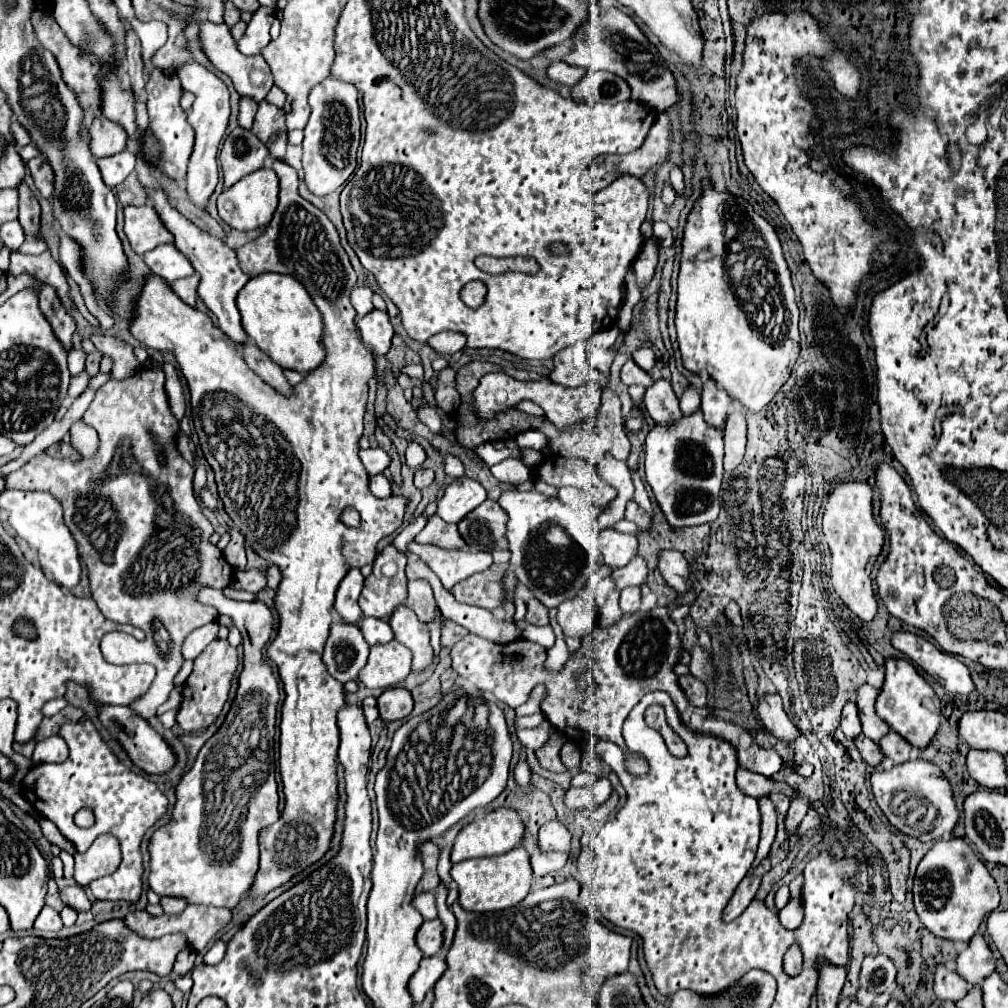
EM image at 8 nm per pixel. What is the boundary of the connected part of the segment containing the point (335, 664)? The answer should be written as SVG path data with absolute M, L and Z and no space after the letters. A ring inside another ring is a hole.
M335 619L323 651L323 663L327 671L339 681L357 681L359 671L365 667L369 657L369 645L357 625Z

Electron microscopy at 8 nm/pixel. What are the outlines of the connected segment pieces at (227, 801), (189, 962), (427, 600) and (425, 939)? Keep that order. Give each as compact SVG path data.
M201 589L199 601L205 605L215 605L221 615L229 615L235 621L237 629L243 635L243 669L239 673L239 687L235 693L235 701L223 725L201 747L197 761L177 785L177 803L169 825L157 829L151 837L149 885L159 897L183 897L187 899L189 905L215 905L215 907L233 909L243 897L247 897L247 891L253 885L253 877L257 873L259 829L279 819L279 809L277 809L279 795L275 783L273 747L275 747L275 715L277 715L281 693L273 669L263 661L263 649L267 647L273 633L275 611L261 601L245 603L245 601L227 599L223 591L215 591L215 589Z
M185 947L185 949L177 955L177 961L175 961L173 971L175 971L177 975L187 975L187 973L193 969L193 965L195 965L195 957L197 957L197 953L195 953L191 947Z
M417 579L417 581L409 581L409 597L405 603L409 609L415 611L415 615L423 621L423 623L431 623L437 617L437 601L433 597L433 589L429 585L429 581L425 579Z
M439 919L425 921L417 931L417 945L425 957L437 955L443 945L443 923Z

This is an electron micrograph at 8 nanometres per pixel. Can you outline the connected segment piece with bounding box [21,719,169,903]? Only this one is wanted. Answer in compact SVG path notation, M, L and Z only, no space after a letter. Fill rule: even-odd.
M89 719L77 723L64 723L59 731L59 735L66 741L69 747L68 759L60 764L42 763L42 765L33 767L33 769L25 775L25 779L21 781L21 783L23 783L23 795L31 801L33 809L35 809L41 817L53 821L53 823L57 825L57 829L61 831L61 835L63 835L65 839L69 839L69 841L77 847L77 851L81 851L81 853L89 849L89 845L95 841L97 835L101 835L101 833L111 833L111 835L115 835L115 837L119 839L119 843L121 843L123 861L121 861L119 869L117 869L113 875L103 877L103 879L97 879L97 881L93 881L89 887L91 887L91 891L93 891L93 895L95 895L97 899L137 903L137 901L141 899L141 891L143 891L143 881L141 881L141 877L143 877L143 857L141 857L139 845L141 845L141 839L143 839L145 831L147 831L149 827L153 827L153 825L167 813L169 801L167 801L167 797L157 789L155 783L151 783L151 781L147 781L145 777L133 773L129 767L125 767L125 765L113 755L113 751L109 749L109 745L105 743L105 739L101 737L101 733L95 729L95 725L93 725ZM81 807L87 807L87 809L91 809L91 811L95 813L95 825L89 827L89 829L79 829L79 827L73 823L73 815L75 815Z

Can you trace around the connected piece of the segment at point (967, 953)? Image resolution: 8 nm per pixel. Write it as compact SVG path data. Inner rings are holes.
M975 935L969 947L957 957L957 973L971 985L983 984L983 979L995 971L995 959L981 935Z

